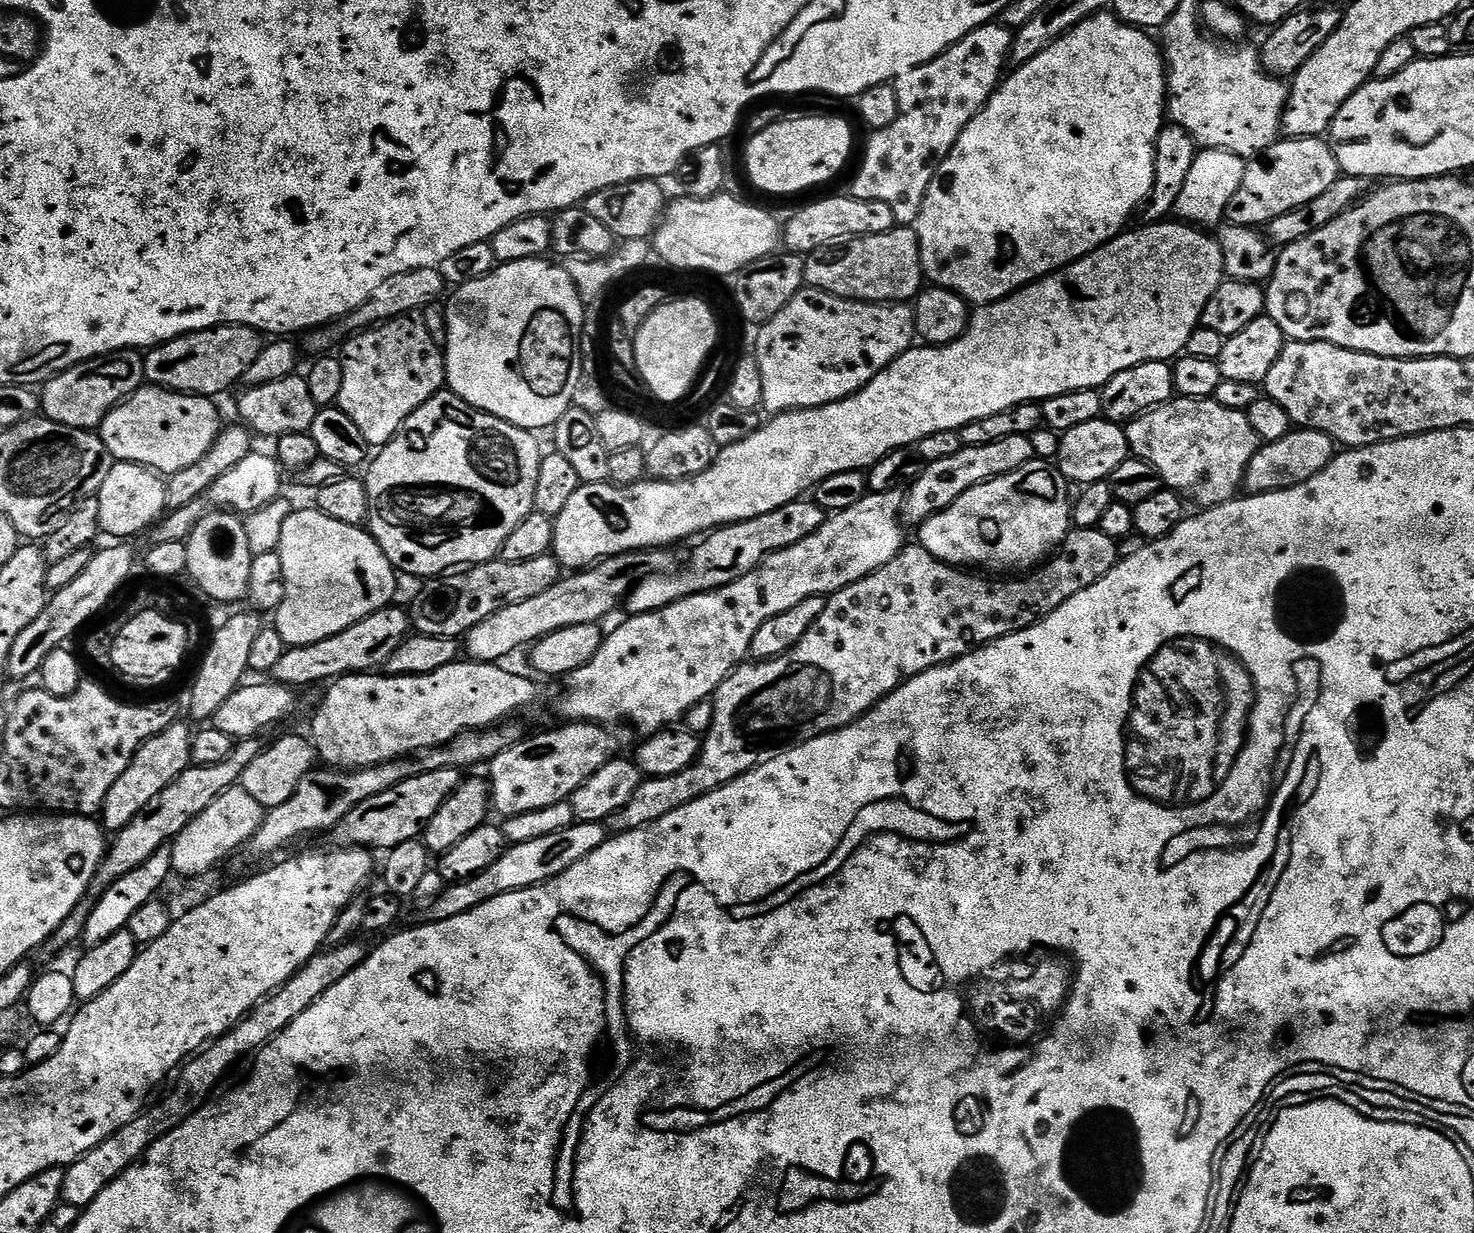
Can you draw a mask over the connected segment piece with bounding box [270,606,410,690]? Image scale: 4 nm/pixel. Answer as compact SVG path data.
M403 607L381 608L380 611L362 618L354 626L322 642L297 648L288 647L286 654L282 654L282 658L274 666L270 676L275 683L299 690L299 688L308 688L311 684L323 685L341 676L372 674L387 665L390 654L394 654L394 650L398 650L398 646L402 646L402 642L408 639L409 635L410 616Z

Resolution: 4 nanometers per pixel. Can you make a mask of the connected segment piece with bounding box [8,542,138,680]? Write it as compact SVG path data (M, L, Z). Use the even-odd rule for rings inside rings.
M116 542L113 548L104 548L97 551L92 557L90 566L78 574L78 578L66 586L61 592L55 593L49 599L48 605L18 634L14 646L10 650L8 659L8 676L11 679L24 680L27 676L35 677L39 673L46 654L50 654L55 648L61 647L68 639L87 622L91 616L96 616L112 600L112 595L127 582L138 568L138 556L132 553L131 543Z

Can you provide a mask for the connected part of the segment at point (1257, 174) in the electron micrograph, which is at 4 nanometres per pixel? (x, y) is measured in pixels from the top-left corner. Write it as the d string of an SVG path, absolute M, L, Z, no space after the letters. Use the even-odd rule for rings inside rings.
M1320 138L1277 139L1263 154L1248 160L1246 178L1230 200L1227 219L1245 230L1251 229L1251 224L1266 226L1274 218L1318 198L1341 175L1331 143Z

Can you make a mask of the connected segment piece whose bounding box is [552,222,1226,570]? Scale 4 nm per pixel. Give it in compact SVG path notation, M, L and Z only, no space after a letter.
M1183 222L1145 224L1137 229L1137 232L1131 232L1131 230L1121 232L1119 236L1106 242L1102 247L1095 248L1089 256L1084 256L1081 260L1067 264L1065 268L1059 268L1057 272L1052 272L1049 276L1044 276L1041 280L1036 280L1017 292L1010 293L1005 300L995 300L993 304L977 307L971 313L968 329L954 342L939 346L909 348L894 362L890 362L886 370L879 372L861 392L856 392L853 396L847 396L845 400L832 402L826 406L775 413L769 419L772 421L769 424L767 421L757 432L750 434L750 438L736 442L734 446L719 449L716 460L702 474L678 482L645 478L630 486L620 486L611 482L581 484L578 494L573 494L570 502L566 502L562 514L554 518L552 552L559 560L561 569L583 570L599 564L601 560L607 560L609 556L620 556L624 552L642 552L654 548L667 549L675 540L688 540L696 535L699 537L709 530L722 528L726 524L737 524L743 520L758 518L762 514L770 514L778 510L778 506L786 506L790 502L801 499L805 494L811 493L816 485L821 484L826 478L843 472L867 470L873 464L877 464L886 454L911 449L919 444L922 438L930 438L930 434L939 434L941 430L959 432L970 422L990 418L990 414L1002 414L1002 410L1010 410L1019 404L1043 402L1058 394L1070 394L1074 390L1090 390L1091 388L1099 390L1106 382L1110 382L1110 378L1114 378L1114 374L1122 374L1122 370L1130 370L1142 362L1175 361L1184 352L1186 342L1190 342L1190 334L1194 334L1194 330L1201 327L1202 310L1206 310L1206 302L1210 302L1214 290L1218 290L1218 286L1225 279L1223 250L1215 235L1207 236L1209 234L1207 231Z

